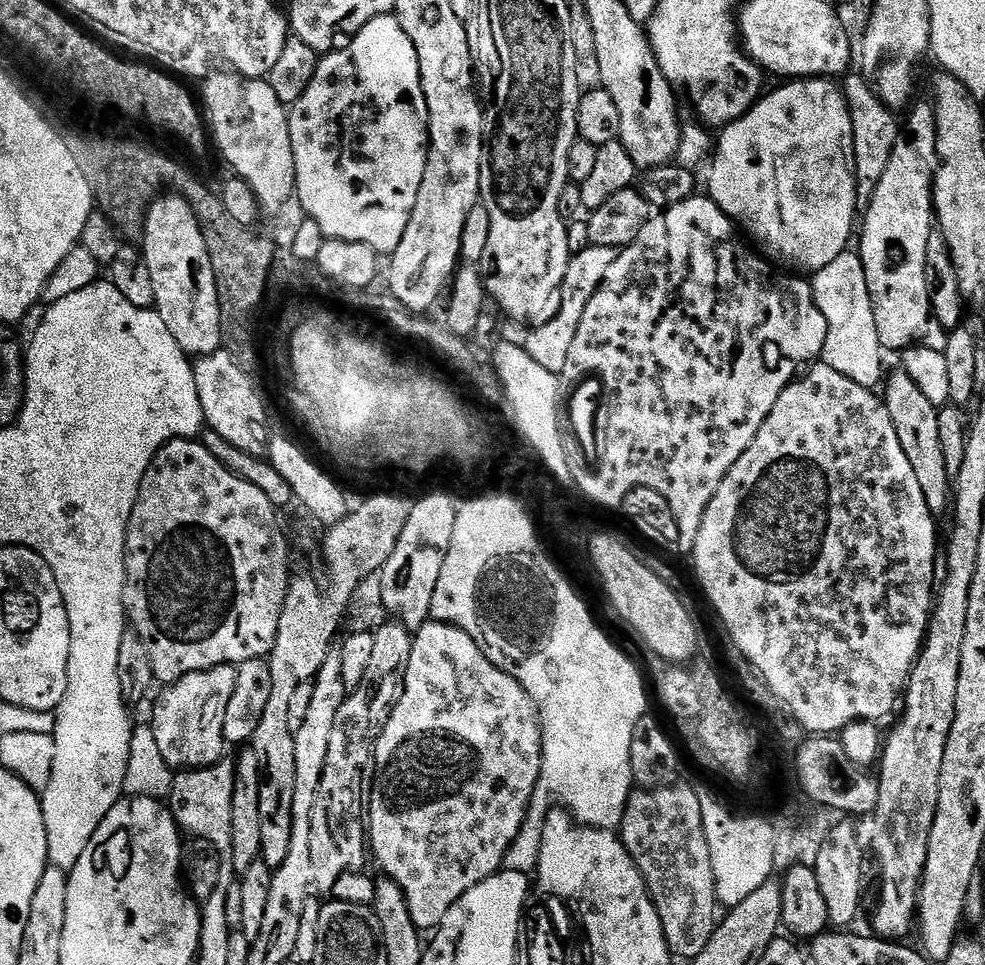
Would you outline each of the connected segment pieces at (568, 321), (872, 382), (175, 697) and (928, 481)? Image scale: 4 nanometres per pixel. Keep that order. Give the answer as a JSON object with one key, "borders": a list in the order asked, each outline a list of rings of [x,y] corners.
{"borders":[[[[587,245],[585,249],[580,249],[573,255],[569,262],[566,278],[560,289],[560,299],[558,313],[556,313],[548,322],[534,329],[524,341],[524,347],[531,357],[543,369],[550,370],[551,373],[561,375],[564,368],[567,369],[569,363],[570,346],[573,345],[574,336],[578,330],[578,324],[581,321],[582,314],[589,304],[590,298],[597,292],[598,286],[605,280],[610,267],[617,261],[621,249],[614,247],[598,247],[596,245]]],[[[846,250],[838,254],[838,258],[830,262],[830,266],[814,273],[810,283],[812,296],[816,300],[818,310],[824,315],[828,330],[822,353],[823,363],[838,370],[838,374],[846,374],[846,378],[858,382],[858,386],[879,389],[886,371],[884,372],[884,360],[880,357],[882,349],[859,251]]],[[[219,664],[201,672],[187,672],[167,685],[152,708],[150,725],[162,758],[173,770],[206,768],[217,764],[225,755],[223,716],[234,692],[236,668]]],[[[896,372],[893,376],[891,373],[887,377],[882,388],[882,399],[890,410],[894,430],[898,430],[898,442],[902,442],[906,458],[910,458],[910,466],[914,466],[914,478],[918,478],[918,486],[922,486],[928,508],[933,517],[940,518],[950,508],[950,477],[946,470],[946,458],[942,458],[942,438],[938,438],[940,413],[937,405],[932,405],[933,397],[924,391],[917,377],[908,372]]]]}

